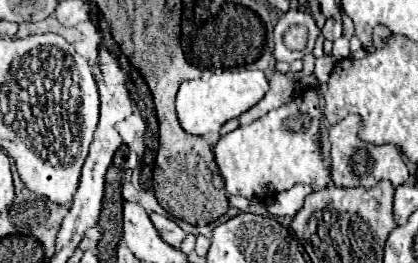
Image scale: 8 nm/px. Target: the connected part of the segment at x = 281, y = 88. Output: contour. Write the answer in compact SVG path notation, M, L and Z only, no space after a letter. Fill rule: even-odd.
M271 71L269 91L257 105L253 105L249 111L245 111L241 117L237 117L237 125L249 125L255 119L263 117L265 113L269 113L271 109L277 109L277 107L289 103L289 99L293 99L293 95L297 95L297 91L301 91L301 85L297 81L289 79L283 73Z

